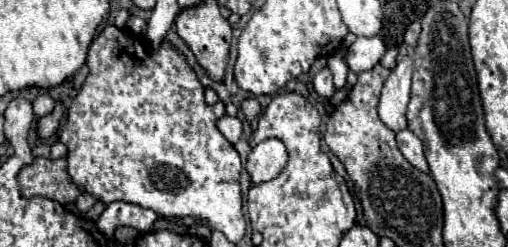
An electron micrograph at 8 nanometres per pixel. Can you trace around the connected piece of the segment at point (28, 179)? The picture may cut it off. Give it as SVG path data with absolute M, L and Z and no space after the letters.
M36 158L30 166L22 168L18 174L20 178L20 192L26 198L44 196L56 200L60 204L74 202L82 190L68 178L68 162L66 158L50 160L50 158Z

